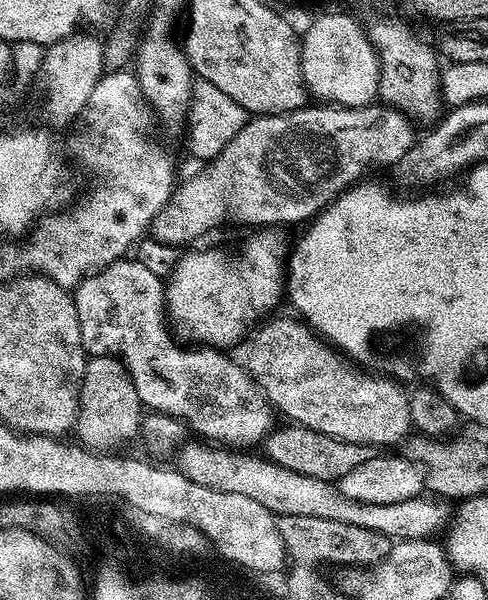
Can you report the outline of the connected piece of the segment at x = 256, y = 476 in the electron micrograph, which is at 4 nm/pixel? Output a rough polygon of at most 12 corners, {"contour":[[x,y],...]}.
{"contour":[[184,444],[183,474],[276,516],[331,519],[392,541],[450,526],[446,498],[361,503],[262,456]]}

